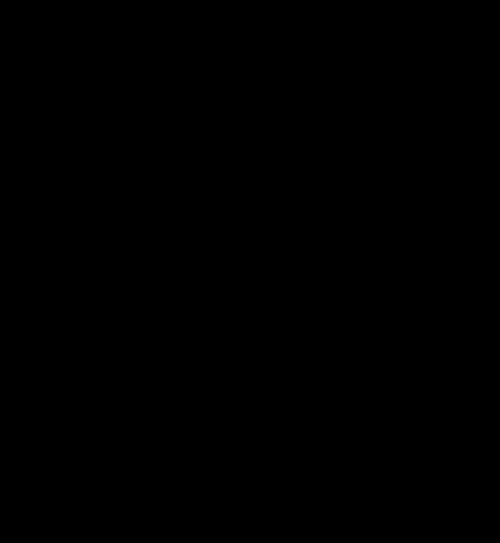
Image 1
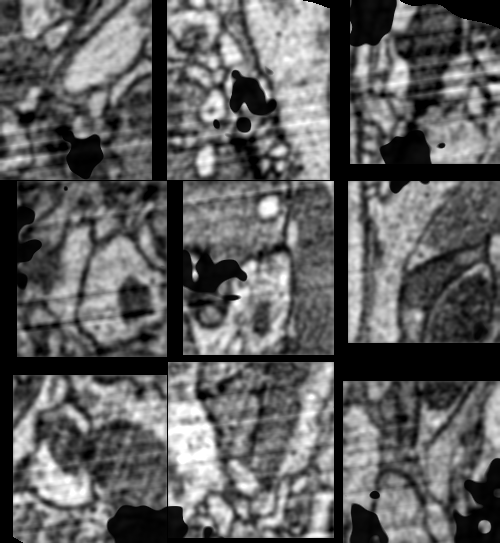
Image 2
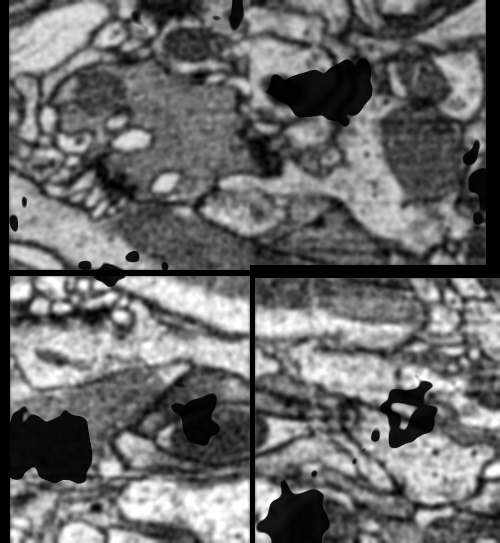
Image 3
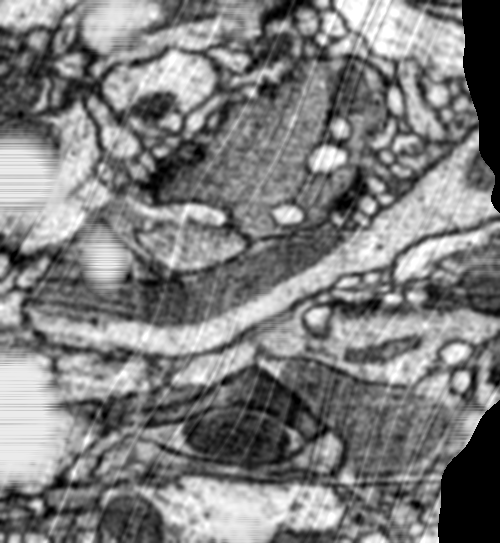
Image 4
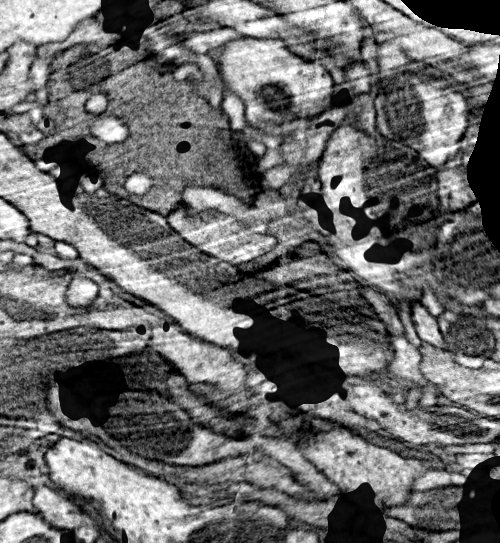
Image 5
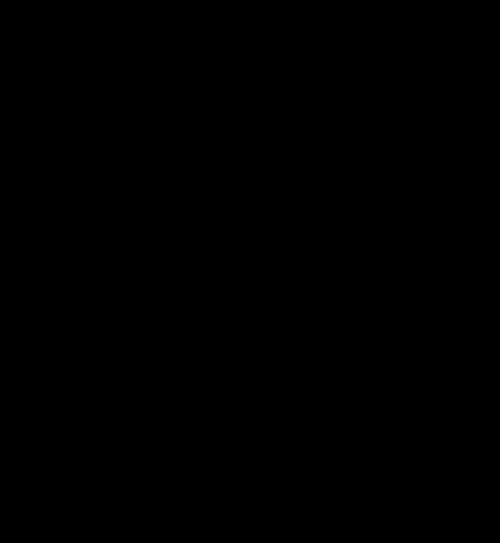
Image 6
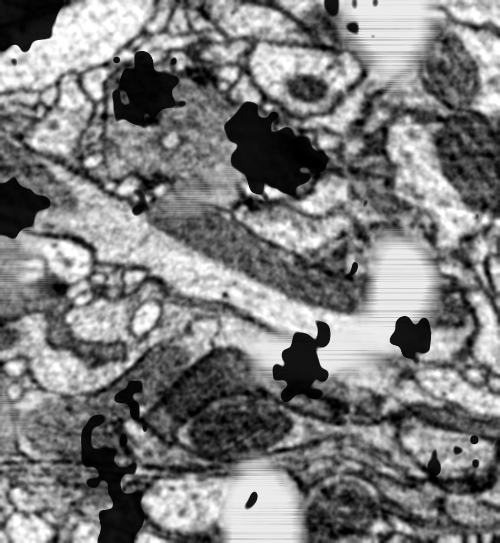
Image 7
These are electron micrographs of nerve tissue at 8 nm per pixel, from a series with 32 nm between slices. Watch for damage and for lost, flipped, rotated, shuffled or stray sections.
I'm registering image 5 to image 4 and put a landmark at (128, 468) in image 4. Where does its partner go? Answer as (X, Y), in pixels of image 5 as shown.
(248, 488)

